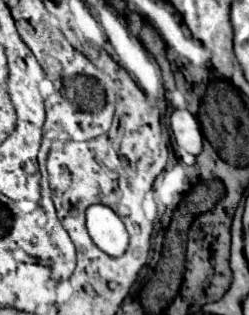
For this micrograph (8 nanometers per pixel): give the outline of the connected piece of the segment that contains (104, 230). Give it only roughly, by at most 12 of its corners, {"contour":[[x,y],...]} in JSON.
{"contour":[[106,205],[86,209],[96,247],[120,257],[128,247],[122,219]]}

